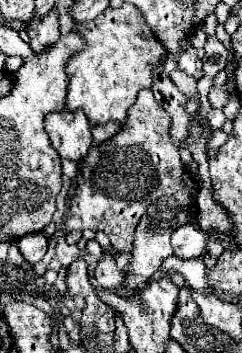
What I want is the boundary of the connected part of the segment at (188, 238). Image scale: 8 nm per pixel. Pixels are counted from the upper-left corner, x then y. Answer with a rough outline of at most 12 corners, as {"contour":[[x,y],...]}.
{"contour":[[198,224],[172,234],[174,256],[188,260],[206,254],[210,234]]}

